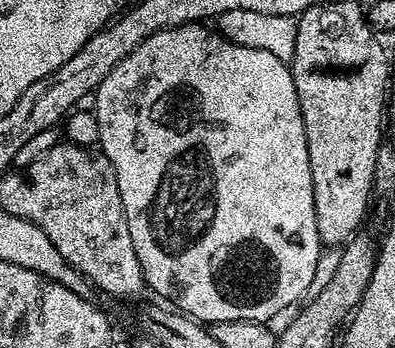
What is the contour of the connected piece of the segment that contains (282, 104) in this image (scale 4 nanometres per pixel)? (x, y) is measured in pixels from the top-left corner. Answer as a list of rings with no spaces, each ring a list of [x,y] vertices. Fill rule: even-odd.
[[[189,22],[150,34],[129,56],[125,56],[101,80],[93,95],[93,113],[99,125],[98,149],[113,164],[117,176],[117,188],[121,192],[121,204],[125,208],[125,220],[129,224],[129,236],[133,236],[133,252],[141,264],[144,283],[151,286],[163,298],[168,298],[176,311],[204,324],[249,320],[270,323],[286,306],[291,306],[311,286],[319,270],[321,243],[317,232],[317,220],[313,212],[313,180],[309,172],[309,152],[305,140],[305,128],[301,120],[301,108],[295,91],[291,67],[273,52],[261,52],[261,48],[245,48],[233,44],[222,34],[211,30],[207,24]]]

